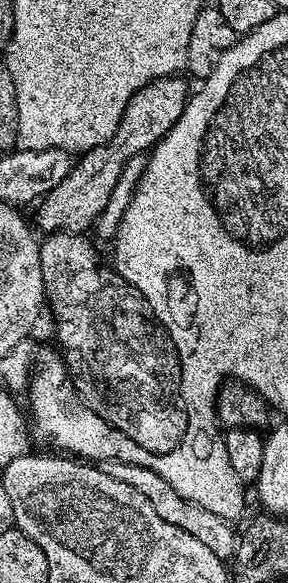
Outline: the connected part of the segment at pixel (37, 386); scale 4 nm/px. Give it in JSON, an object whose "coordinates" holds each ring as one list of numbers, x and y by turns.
{"coordinates":[[47,353,43,354,42,357,40,354,35,366,32,368,27,388,27,396,29,395,29,411,27,407,27,415,31,420,31,427,35,432,36,438,38,435,39,438,46,439,51,446,58,447,58,449,53,449,61,453,68,453,70,456,76,457,81,461,101,461,97,459,105,459,104,461,112,460,114,458,113,438,118,438,119,435,117,428,108,424,107,421,103,421,103,419,95,413,89,412,88,409,82,405,73,407,73,399,69,396,72,391,73,387,69,384,69,375,65,372,64,361,57,357,51,357]]}

